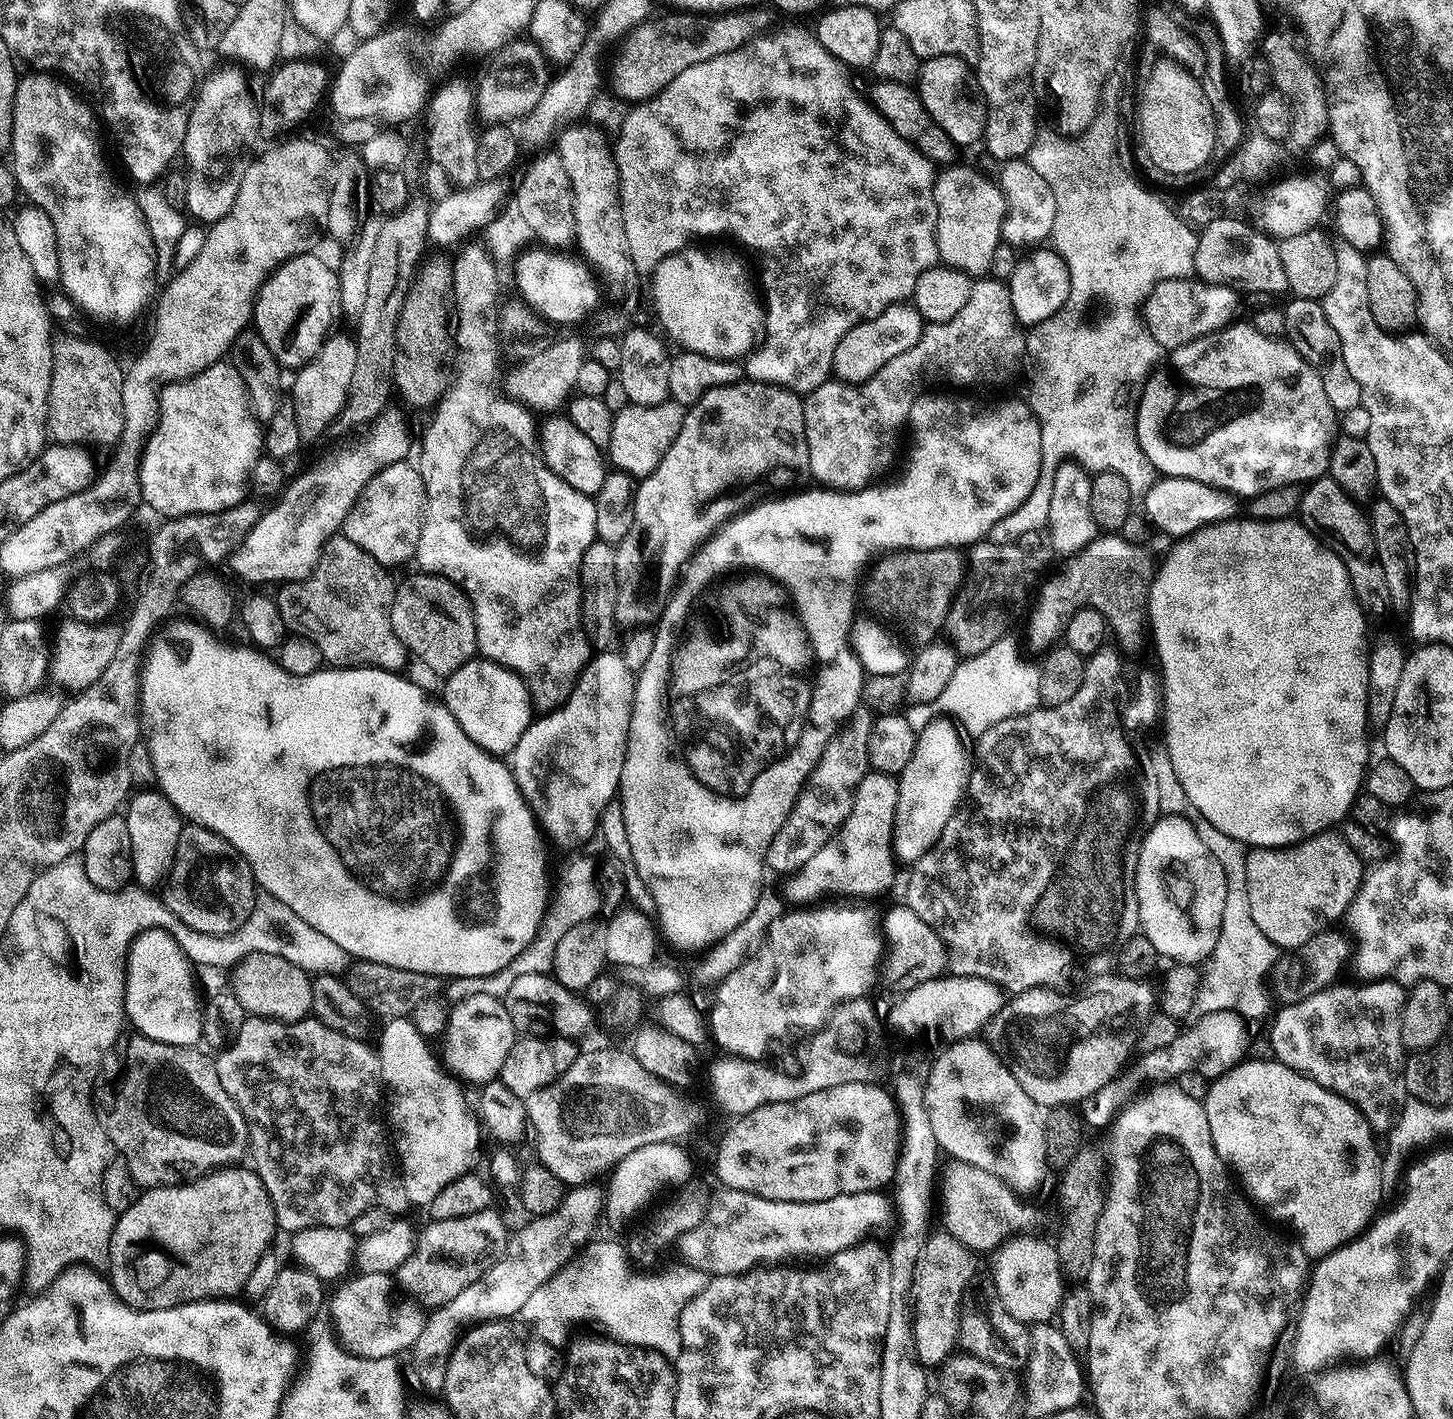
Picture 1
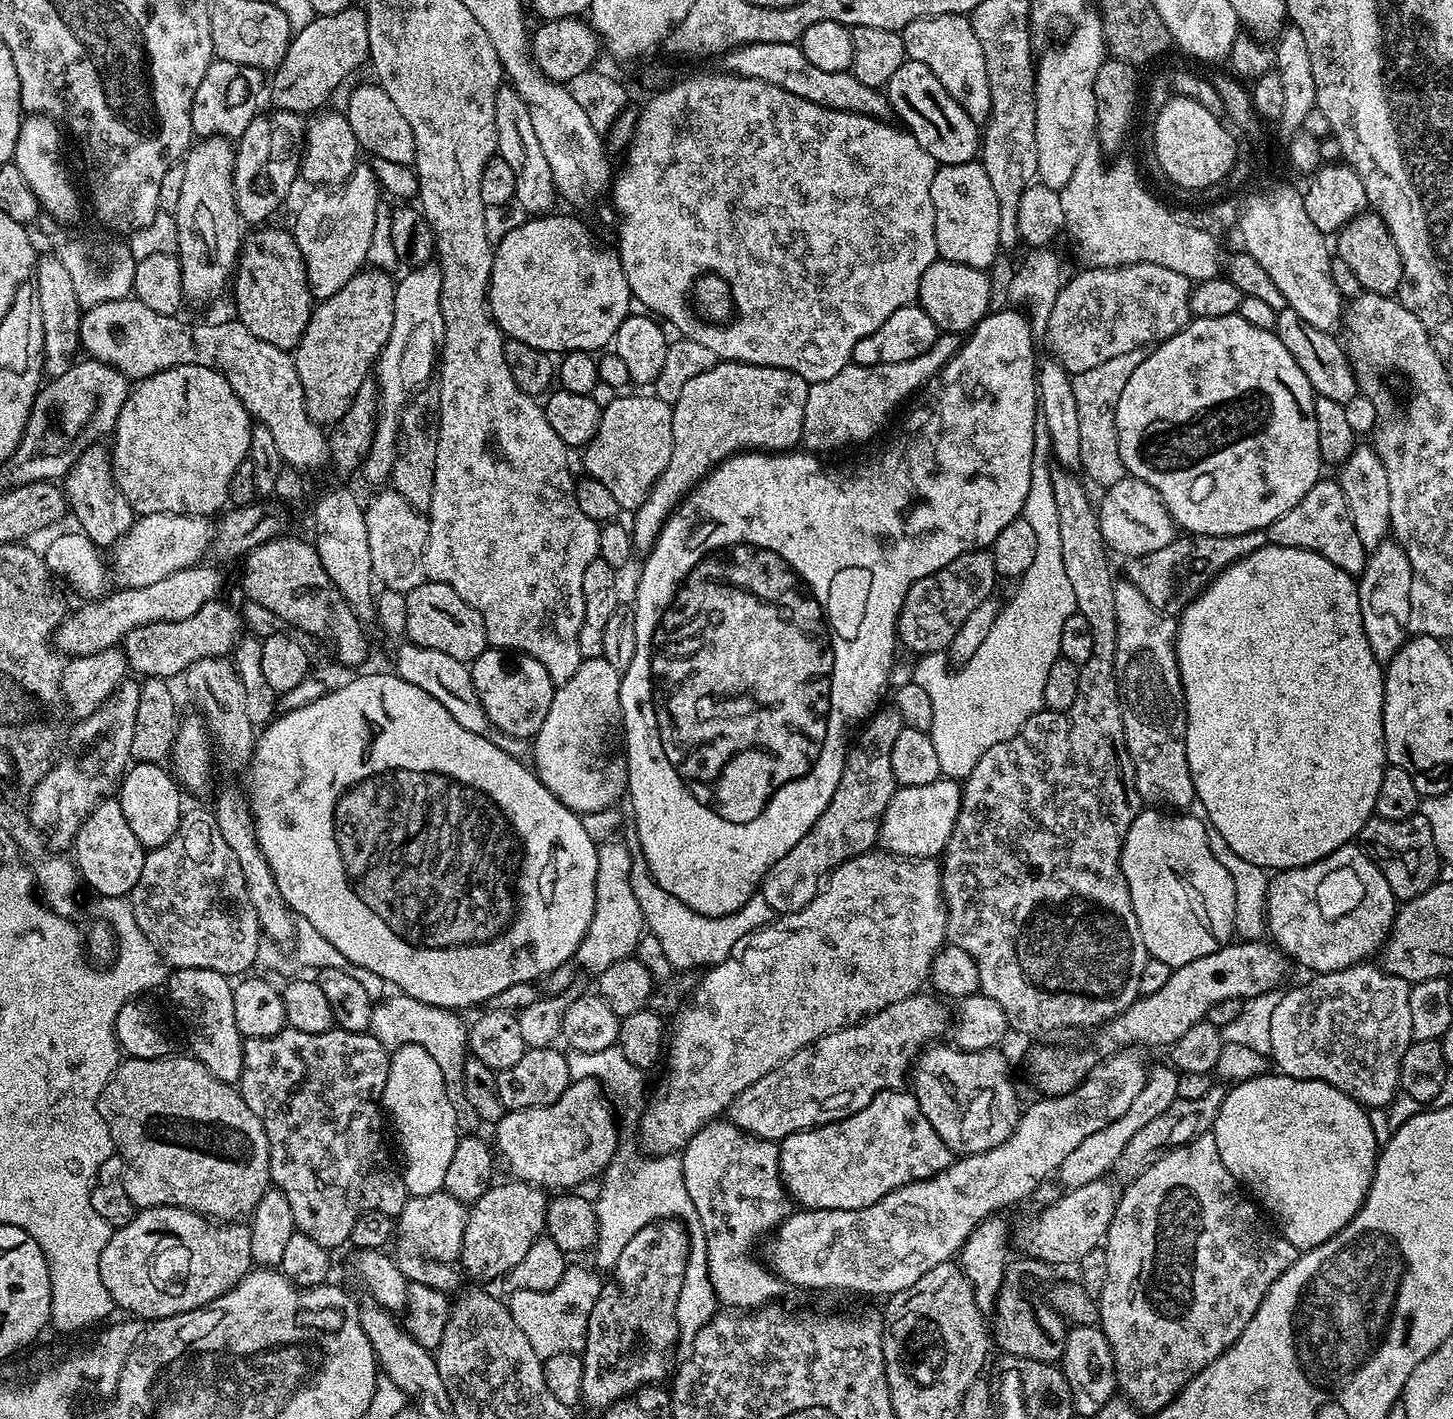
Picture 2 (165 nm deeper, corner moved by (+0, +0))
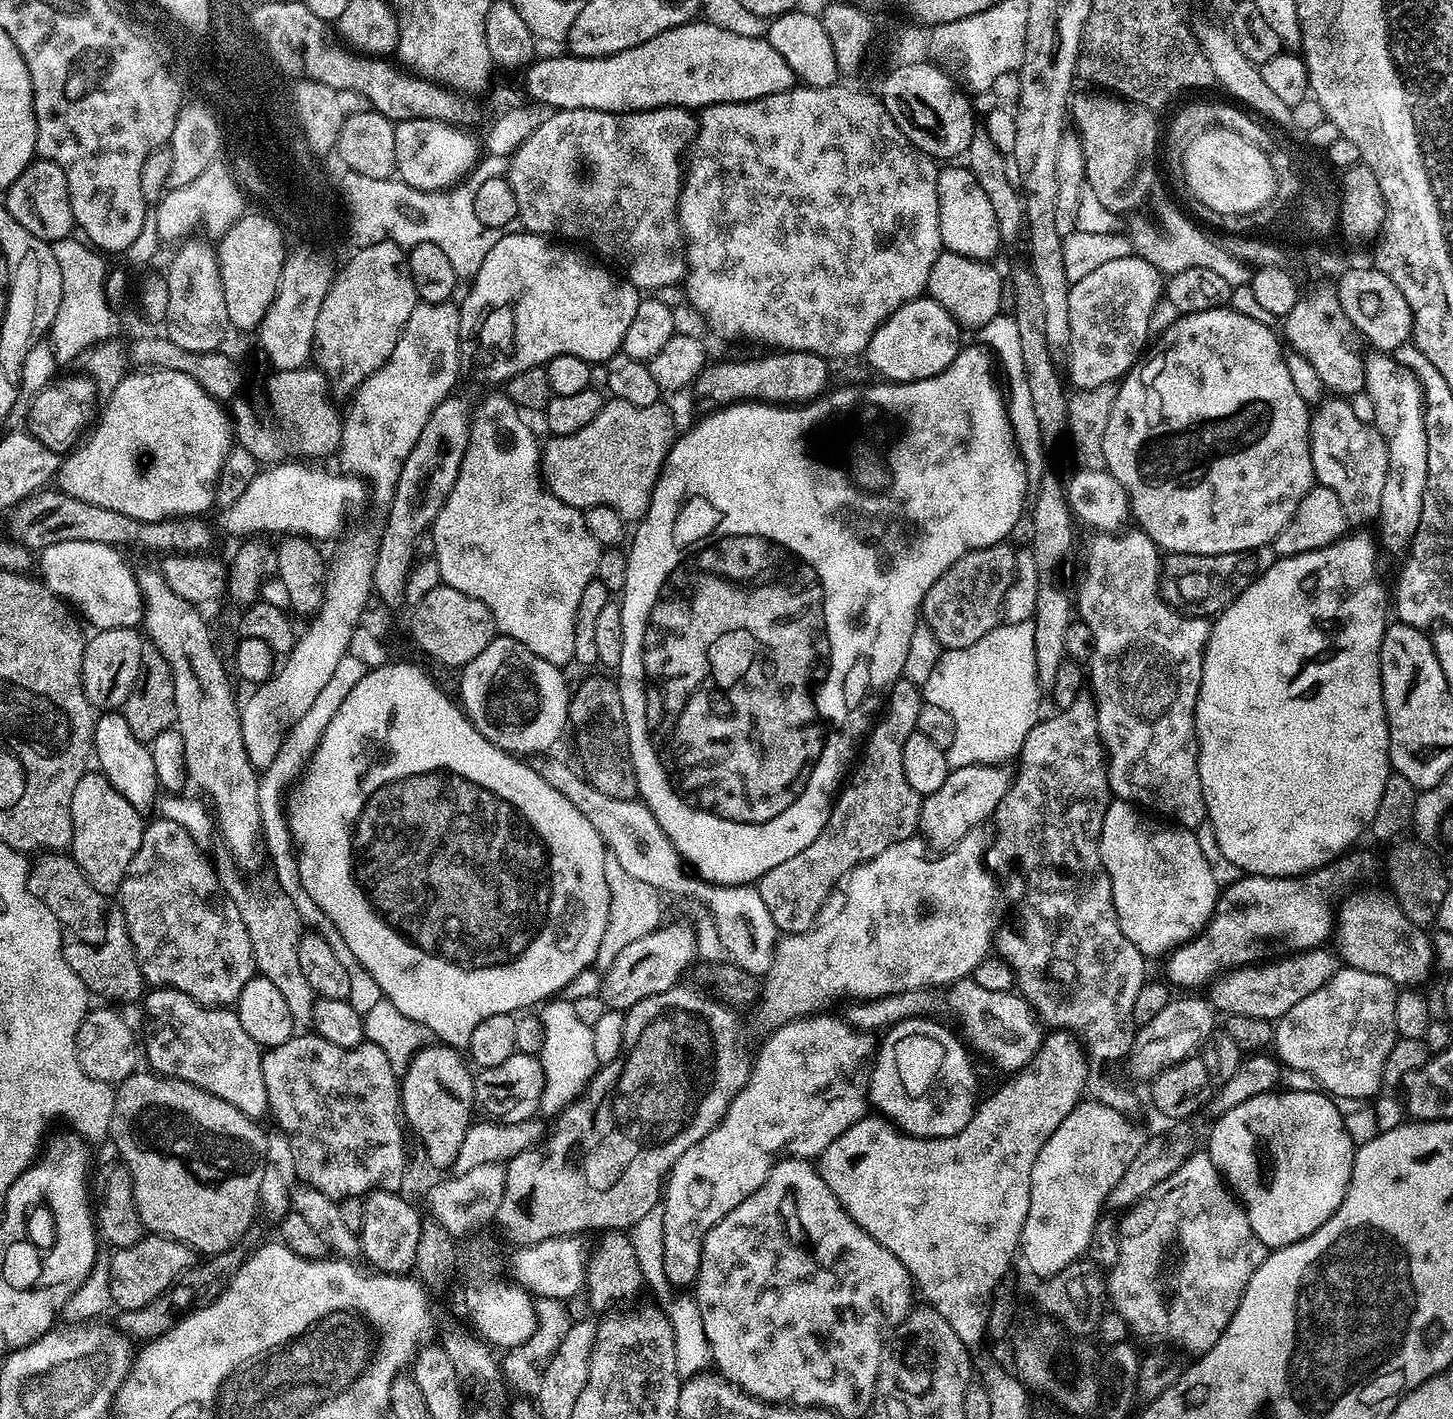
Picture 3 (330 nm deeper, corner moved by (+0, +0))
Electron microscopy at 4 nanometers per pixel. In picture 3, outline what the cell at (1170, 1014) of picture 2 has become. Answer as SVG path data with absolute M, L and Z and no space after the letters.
M1328 950L1298 952L1275 962L1233 968L1211 985L1212 1007L1217 1013L1228 1016L1246 1014L1246 1018L1266 1018L1275 1022L1286 1015L1290 1006L1298 1006L1306 994L1314 994L1314 990L1326 986L1326 982L1330 982L1330 978L1340 971L1342 964L1337 953L1324 951Z

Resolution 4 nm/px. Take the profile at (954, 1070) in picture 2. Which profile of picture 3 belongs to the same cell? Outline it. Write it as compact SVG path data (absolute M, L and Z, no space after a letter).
M917 1018L892 1025L883 1033L884 1041L879 1041L874 1053L874 1063L870 1068L872 1077L867 1077L866 1080L868 1098L871 1107L906 1136L922 1136L925 1140L956 1136L968 1125L976 1112L976 1072L968 1061L969 1049L962 1043L961 1037L953 1032L935 1024L932 1018Z

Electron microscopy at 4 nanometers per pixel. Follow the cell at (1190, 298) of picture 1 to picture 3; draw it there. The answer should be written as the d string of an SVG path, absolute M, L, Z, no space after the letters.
M1137 254L1105 262L1098 270L1091 271L1086 278L1069 287L1070 294L1070 342L1066 349L1068 355L1067 379L1072 379L1071 387L1079 390L1093 388L1119 381L1132 365L1141 359L1152 328L1152 315L1158 312L1162 300L1165 281L1162 273Z

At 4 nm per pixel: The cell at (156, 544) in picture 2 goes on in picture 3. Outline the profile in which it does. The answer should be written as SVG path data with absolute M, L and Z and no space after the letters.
M277 462L263 470L257 471L254 482L246 486L246 494L238 498L229 508L220 508L220 528L228 536L237 538L251 537L253 534L270 534L268 532L280 532L279 534L291 534L293 536L305 536L313 541L328 540L331 536L341 535L340 527L344 524L344 515L348 508L356 508L364 499L369 499L370 492L365 481L357 476L327 472L324 468L311 468L308 462Z

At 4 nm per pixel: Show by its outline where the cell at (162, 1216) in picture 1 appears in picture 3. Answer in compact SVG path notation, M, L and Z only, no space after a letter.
M145 1234L134 1246L117 1248L111 1253L108 1273L110 1274L110 1294L117 1309L141 1308L168 1291L181 1274L193 1267L193 1249L178 1240L166 1236Z

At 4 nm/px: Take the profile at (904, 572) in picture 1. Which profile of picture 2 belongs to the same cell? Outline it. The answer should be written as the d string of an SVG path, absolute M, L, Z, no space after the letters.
M988 550L963 552L954 558L954 562L942 566L942 570L934 570L934 574L918 578L910 586L896 619L899 643L903 647L905 644L915 654L943 653L951 649L954 634L962 630L962 622L966 622L966 618L978 610L980 603L993 595L992 587L996 581L995 558Z

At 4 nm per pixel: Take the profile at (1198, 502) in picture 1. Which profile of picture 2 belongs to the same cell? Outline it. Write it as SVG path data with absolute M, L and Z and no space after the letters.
M1125 476L1105 489L1106 494L1098 502L1097 516L1100 533L1105 545L1111 551L1118 551L1128 556L1143 558L1151 552L1162 550L1162 546L1171 544L1177 539L1178 528L1160 500L1160 495L1141 479Z

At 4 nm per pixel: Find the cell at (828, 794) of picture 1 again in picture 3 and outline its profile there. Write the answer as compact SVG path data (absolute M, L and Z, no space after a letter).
M901 678L888 689L886 707L879 719L871 725L863 741L862 751L846 783L839 789L826 826L822 826L822 834L818 834L818 838L814 838L814 842L810 842L810 846L806 846L802 854L794 854L794 858L782 862L782 866L774 866L774 870L760 877L758 887L762 894L762 902L766 902L766 910L770 910L770 918L774 918L777 929L781 933L810 931L812 925L816 923L816 915L826 902L826 898L844 879L847 872L864 864L870 858L882 854L882 850L894 846L898 841L917 835L920 827L922 797L914 790L914 786L910 786L910 782L906 782L906 774L902 771L902 746L906 746L906 738L910 738L910 734L916 731L918 710L923 705L921 685L914 681Z

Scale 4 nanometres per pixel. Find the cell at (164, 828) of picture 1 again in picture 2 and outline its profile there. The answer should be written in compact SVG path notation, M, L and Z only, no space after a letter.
M133 763L125 772L124 780L118 789L118 799L122 806L122 814L126 814L126 822L130 822L130 830L134 830L134 838L142 842L145 850L170 842L170 838L178 830L182 815L180 795L181 789L167 767L159 764Z

